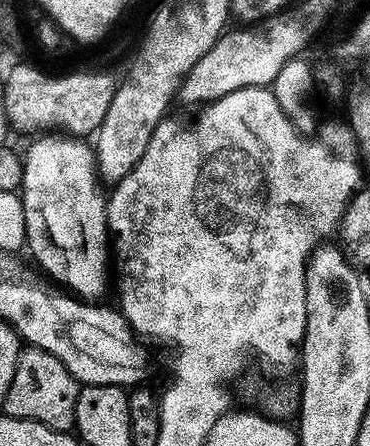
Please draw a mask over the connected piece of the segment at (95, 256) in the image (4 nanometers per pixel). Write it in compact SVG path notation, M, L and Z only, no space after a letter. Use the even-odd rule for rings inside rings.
M41 134L29 144L29 149L23 152L24 164L22 166L22 184L19 189L19 195L23 202L23 210L27 218L27 252L37 259L37 264L49 276L54 276L61 284L66 284L70 293L84 298L86 301L93 302L105 292L105 279L111 276L111 237L109 235L109 220L105 216L105 206L107 203L106 193L101 193L102 185L99 183L97 175L97 162L95 152L92 147L89 148L84 139L74 138L68 134Z

